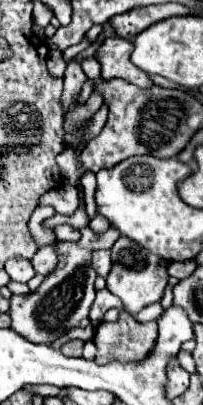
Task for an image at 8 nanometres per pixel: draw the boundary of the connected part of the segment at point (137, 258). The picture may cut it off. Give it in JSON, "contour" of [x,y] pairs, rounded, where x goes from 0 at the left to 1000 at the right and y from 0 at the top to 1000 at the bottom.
{"contour":[[[581,585],[571,600],[552,605],[552,664],[522,684],[522,709],[601,743],[611,768],[670,778],[719,753],[778,748],[798,738],[808,709],[828,699],[818,649],[828,649],[818,640],[788,640],[778,630],[719,620],[631,585]]]}

